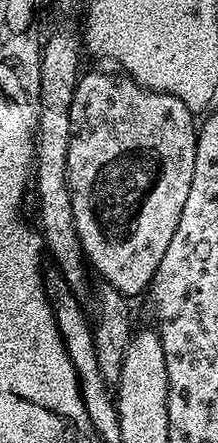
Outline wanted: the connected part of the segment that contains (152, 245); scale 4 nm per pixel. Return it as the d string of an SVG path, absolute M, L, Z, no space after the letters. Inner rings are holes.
M90 71L81 76L78 86L74 88L72 109L70 110L70 148L68 149L68 185L72 193L72 213L76 217L76 229L80 233L82 248L86 254L89 266L103 276L105 282L112 284L119 293L127 297L135 297L149 288L154 279L160 261L164 261L164 253L168 253L168 245L172 242L172 233L176 233L176 225L180 225L180 213L184 213L184 201L188 201L188 189L192 189L192 173L196 161L196 145L198 133L196 130L195 112L184 105L176 97L159 91L149 91L140 86L137 81L125 74L105 75L102 71Z

